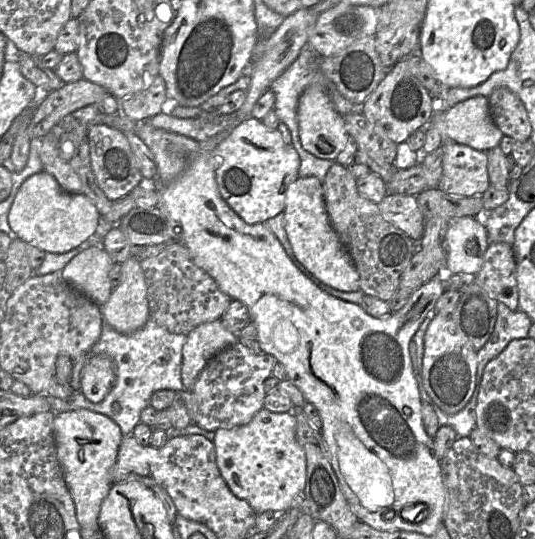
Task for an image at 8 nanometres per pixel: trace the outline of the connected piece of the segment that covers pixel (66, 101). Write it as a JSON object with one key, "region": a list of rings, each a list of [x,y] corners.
{"region":[[[85,79],[50,92],[38,105],[28,126],[30,139],[42,138],[65,116],[79,108],[97,104],[108,94],[111,93],[106,88]]]}

